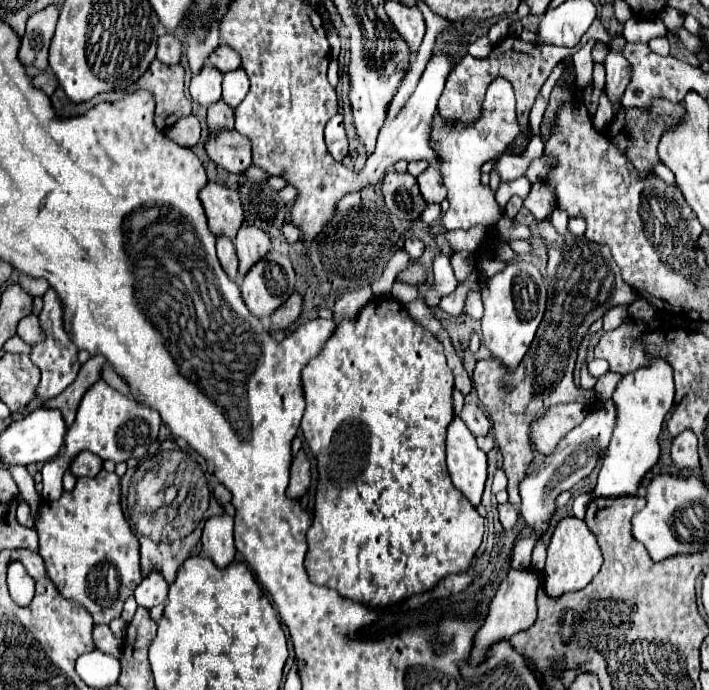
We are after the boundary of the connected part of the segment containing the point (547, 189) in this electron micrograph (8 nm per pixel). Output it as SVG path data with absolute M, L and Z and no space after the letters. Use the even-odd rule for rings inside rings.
M549 182L543 184L533 184L531 192L527 194L527 198L523 200L523 206L537 218L537 220L545 220L549 218L549 214L553 212L555 204L555 190Z

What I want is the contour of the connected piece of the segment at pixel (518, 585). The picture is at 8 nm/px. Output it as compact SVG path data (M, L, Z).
M535 568L517 572L517 570L509 570L507 578L501 582L497 594L493 596L491 604L489 604L489 616L485 620L485 624L479 628L477 636L475 636L475 646L473 646L473 654L471 654L471 664L479 664L479 660L485 658L487 648L493 646L497 640L505 640L511 638L513 634L529 628L533 624L533 620L537 618L537 590L541 586L541 574Z

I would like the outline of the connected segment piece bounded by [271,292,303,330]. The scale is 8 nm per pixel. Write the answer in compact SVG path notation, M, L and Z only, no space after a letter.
M295 292L293 296L289 296L285 304L281 304L281 308L275 310L275 314L271 316L271 328L283 328L283 330L289 328L289 324L293 324L299 318L301 306L303 306L303 296Z

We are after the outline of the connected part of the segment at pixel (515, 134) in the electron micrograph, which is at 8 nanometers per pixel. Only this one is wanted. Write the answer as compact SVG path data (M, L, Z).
M493 80L493 84L487 88L481 116L473 124L449 124L439 114L435 114L431 122L431 146L437 152L437 158L441 160L439 172L447 188L449 210L441 218L447 230L469 230L475 224L495 226L495 222L503 216L491 188L481 184L481 166L489 160L499 160L503 154L521 156L525 148L521 152L513 150L513 144L521 134L523 130L515 118L513 86L507 80Z

